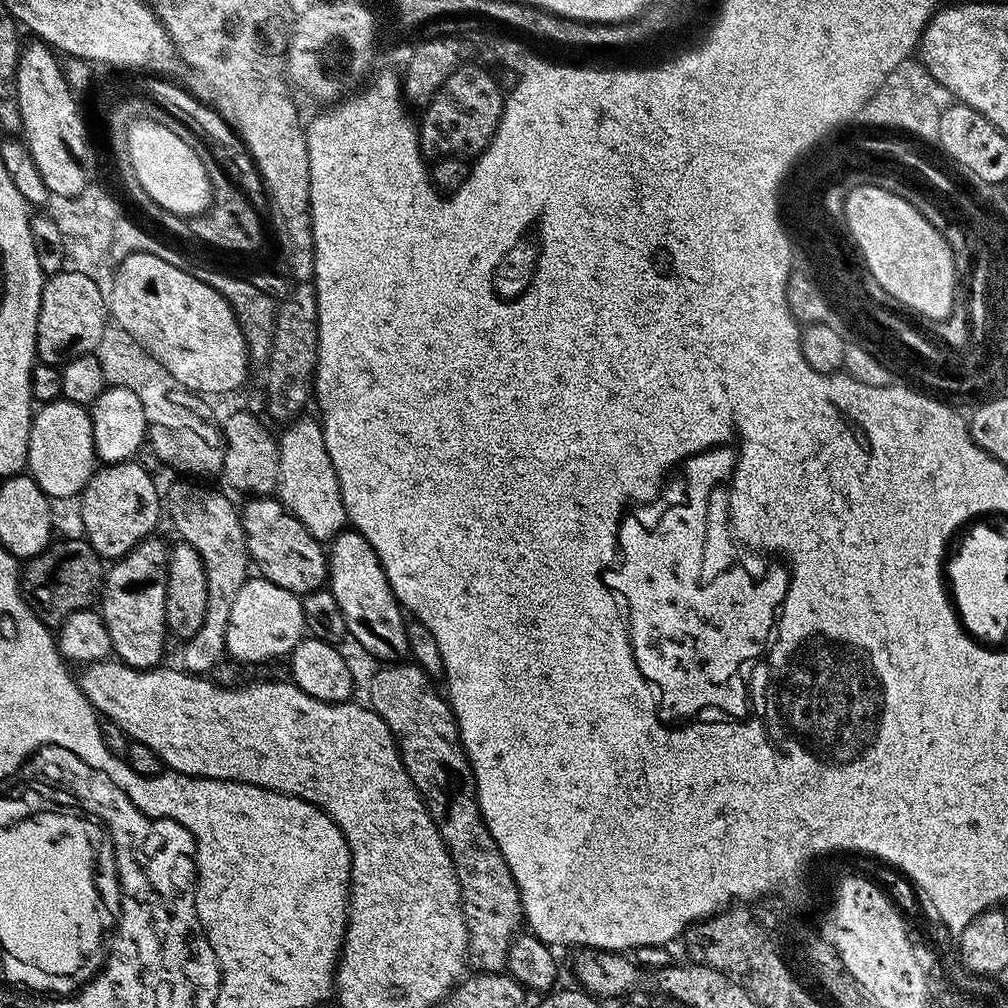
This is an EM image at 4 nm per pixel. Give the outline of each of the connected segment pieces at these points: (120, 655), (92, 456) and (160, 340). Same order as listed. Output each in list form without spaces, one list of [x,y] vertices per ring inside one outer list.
[[[157,538],[143,540],[107,569],[98,611],[104,617],[115,659],[132,668],[155,668],[165,659],[163,636],[168,633],[166,590],[169,545]]]
[[[61,398],[53,404],[43,405],[33,415],[26,468],[48,497],[79,497],[97,464],[98,457],[92,437],[92,418],[87,407],[80,407],[68,399]]]
[[[132,251],[115,265],[111,282],[112,292],[110,288],[106,296],[111,319],[161,363],[177,379],[181,389],[208,394],[206,392],[232,392],[243,386],[250,365],[246,338],[226,298],[206,286],[199,275],[192,273],[191,276],[184,266],[170,263],[163,255]]]

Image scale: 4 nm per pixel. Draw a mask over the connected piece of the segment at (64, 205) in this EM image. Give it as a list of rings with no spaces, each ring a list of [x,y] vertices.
[[[90,186],[76,196],[52,196],[50,215],[52,221],[58,226],[59,233],[62,234],[69,269],[96,280],[103,280],[104,277],[107,279],[112,262],[111,244],[118,219],[118,213],[112,205],[111,198],[96,186]]]

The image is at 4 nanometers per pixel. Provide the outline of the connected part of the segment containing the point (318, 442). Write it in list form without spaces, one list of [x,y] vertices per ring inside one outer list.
[[[299,417],[289,423],[283,436],[281,434],[279,437],[278,498],[287,511],[306,526],[311,536],[326,542],[345,529],[347,516],[337,472],[326,451],[324,430],[317,419],[306,417]]]

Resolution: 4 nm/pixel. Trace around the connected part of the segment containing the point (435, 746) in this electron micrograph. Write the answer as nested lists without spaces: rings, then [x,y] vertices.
[[[388,662],[380,666],[374,674],[370,687],[370,706],[390,726],[390,734],[400,745],[400,757],[412,779],[412,785],[420,791],[428,805],[428,813],[452,859],[462,894],[462,910],[468,927],[468,954],[473,969],[481,972],[504,972],[508,966],[508,951],[512,939],[521,931],[525,923],[524,907],[520,901],[520,891],[514,882],[514,874],[498,850],[498,842],[490,834],[480,813],[480,803],[476,801],[476,779],[472,764],[460,740],[460,728],[456,716],[448,703],[445,693],[438,689],[437,681],[431,680],[414,662]]]

